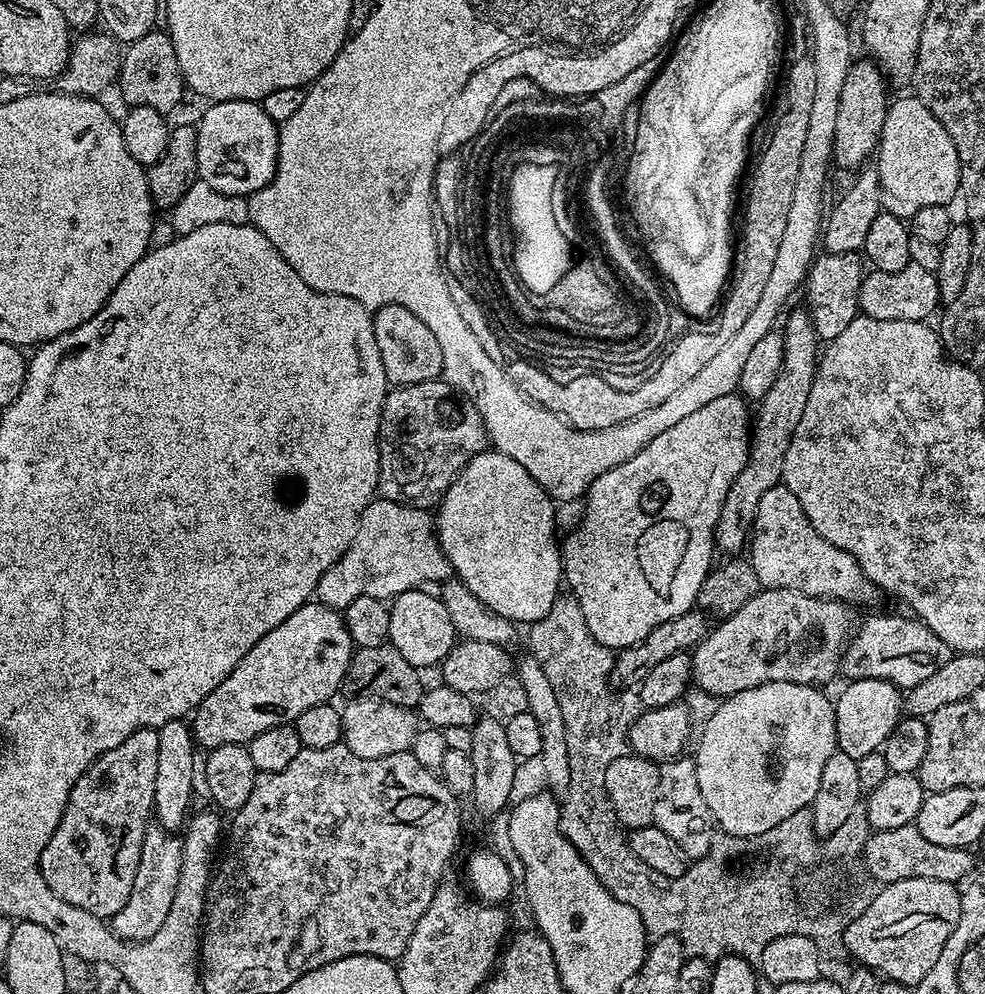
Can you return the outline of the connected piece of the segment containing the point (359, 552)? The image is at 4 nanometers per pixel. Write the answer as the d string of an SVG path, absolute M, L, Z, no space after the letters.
M373 498L361 510L347 550L322 574L315 599L328 608L342 610L354 598L369 596L388 602L411 588L436 586L449 579L453 571L436 541L433 517L420 508L423 507Z

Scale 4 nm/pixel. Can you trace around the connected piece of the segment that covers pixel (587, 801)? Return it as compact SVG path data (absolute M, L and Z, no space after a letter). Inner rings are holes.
M561 594L557 596L554 606L550 606L550 614L546 614L546 618L537 620L535 624L531 625L527 629L528 632L528 644L531 651L536 657L536 661L542 666L542 670L546 670L546 678L550 678L550 682L554 686L554 694L558 694L560 699L560 705L562 706L562 718L566 722L566 750L570 754L570 782L567 792L563 793L562 803L560 804L560 828L564 831L564 837L570 841L575 848L583 854L584 860L594 870L596 877L608 887L614 894L614 898L618 898L620 902L626 902L626 906L634 906L634 910L638 910L638 914L642 918L644 923L644 931L648 933L649 937L655 938L658 936L677 936L684 944L685 953L688 956L703 956L706 960L713 962L719 960L721 957L732 954L747 954L749 957L758 958L762 954L762 950L770 943L774 938L785 936L786 934L796 934L799 936L808 937L818 946L820 952L823 955L828 955L836 958L840 954L845 953L844 946L844 934L850 922L856 917L857 909L851 907L848 903L842 902L842 896L844 894L844 888L846 886L846 874L848 868L856 861L861 859L865 848L865 843L871 836L872 829L868 824L868 820L864 818L863 813L857 812L852 818L848 819L834 832L834 834L827 838L822 838L817 835L814 830L814 818L812 817L811 807L798 810L798 814L794 814L790 818L786 818L786 822L782 822L774 830L768 830L765 834L756 836L736 836L730 835L719 828L714 828L710 834L710 846L707 851L695 859L695 862L689 867L688 871L684 872L678 878L670 878L666 874L658 874L658 870L654 870L650 866L646 866L646 862L642 862L642 858L638 858L634 854L632 848L629 848L625 837L620 837L621 829L618 827L618 821L614 810L612 809L612 803L608 797L608 791L606 790L606 770L610 766L610 762L614 762L614 758L625 755L629 751L630 745L628 743L628 731L630 726L640 716L642 711L642 705L640 702L640 693L636 690L616 690L620 692L612 692L613 685L610 683L609 673L612 671L614 663L614 656L607 648L603 648L597 640L592 637L590 630L586 626L586 618L582 614L582 606L577 602L575 596L571 594ZM746 852L768 852L768 859L760 860L753 866L748 878L749 880L744 883L740 882L735 884L734 881L728 877L730 872L730 866L732 858L736 856L742 856Z

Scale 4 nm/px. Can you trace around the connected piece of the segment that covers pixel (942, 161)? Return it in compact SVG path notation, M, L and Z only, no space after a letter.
M912 94L889 103L874 167L880 174L883 211L901 218L910 218L926 206L947 205L948 200L957 199L960 190L960 163L954 142L942 122Z

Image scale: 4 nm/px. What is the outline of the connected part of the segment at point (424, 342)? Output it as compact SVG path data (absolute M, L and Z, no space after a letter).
M387 304L371 313L374 342L378 342L378 354L382 354L382 370L386 370L389 385L417 384L435 380L443 373L442 350L438 338L430 334L430 326L422 326L422 318L405 306Z

